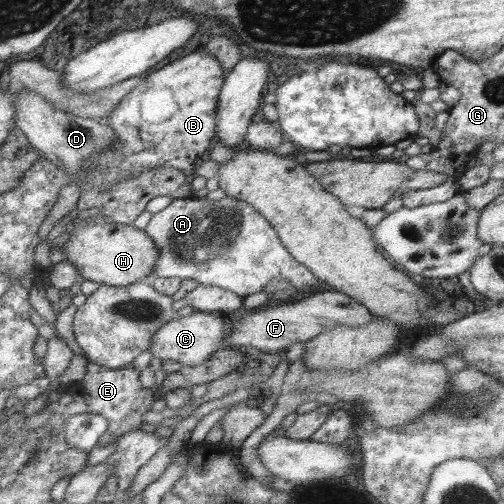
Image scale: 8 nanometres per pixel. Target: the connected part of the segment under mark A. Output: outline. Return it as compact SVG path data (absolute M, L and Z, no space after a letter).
M186 197L177 198L160 212L153 213L149 223L142 229L157 249L157 265L151 274L142 281L147 284L156 278L177 277L195 280L199 285L218 286L234 292L237 296L245 297L253 292L262 290L262 286L272 280L285 280L292 287L309 290L317 285L315 276L309 273L305 266L298 264L277 239L275 230L245 202L225 197L211 201L207 198Z

